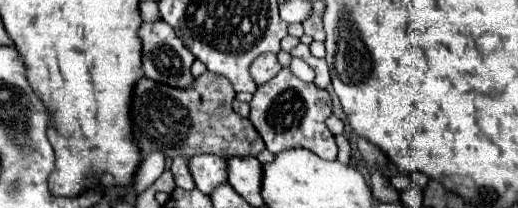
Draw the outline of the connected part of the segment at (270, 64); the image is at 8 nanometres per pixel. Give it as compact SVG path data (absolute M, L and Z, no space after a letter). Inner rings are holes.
M263 53L259 55L253 65L251 65L251 77L255 79L257 85L267 83L269 79L273 79L277 73L281 71L281 63L277 61L275 53Z

